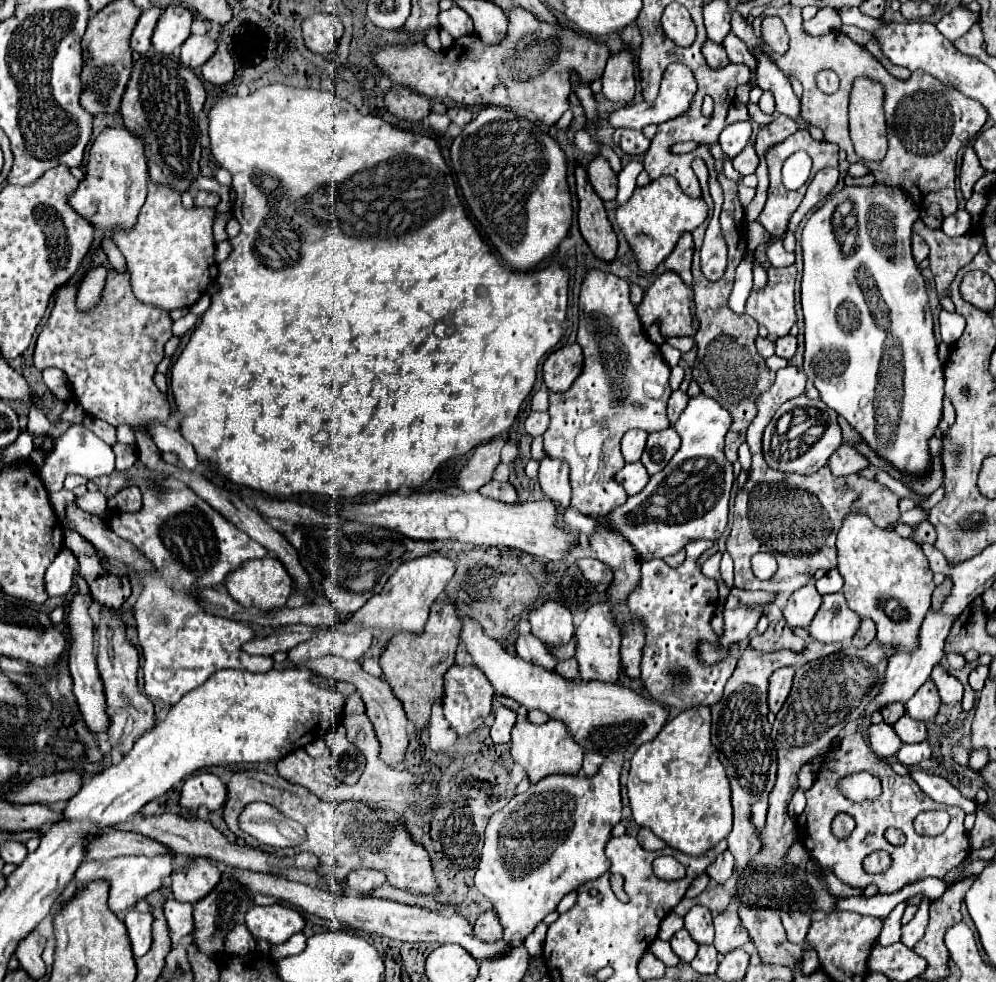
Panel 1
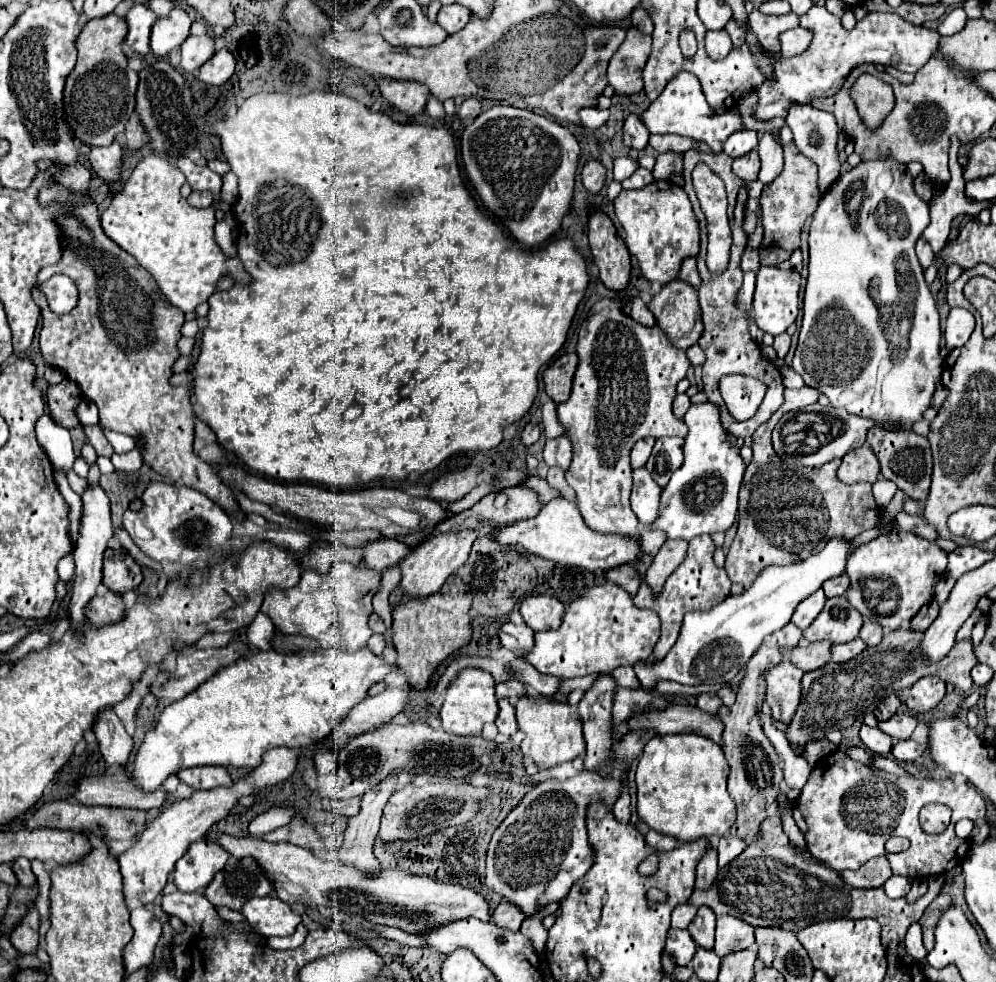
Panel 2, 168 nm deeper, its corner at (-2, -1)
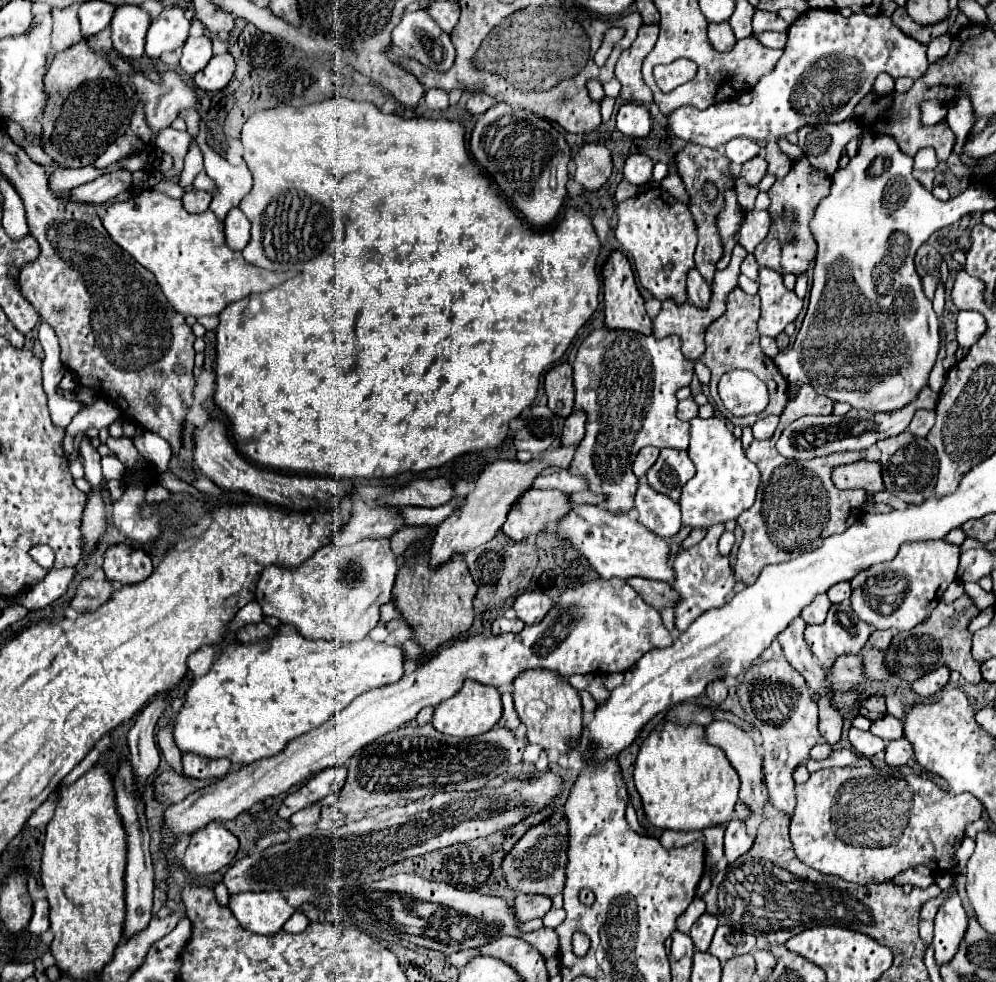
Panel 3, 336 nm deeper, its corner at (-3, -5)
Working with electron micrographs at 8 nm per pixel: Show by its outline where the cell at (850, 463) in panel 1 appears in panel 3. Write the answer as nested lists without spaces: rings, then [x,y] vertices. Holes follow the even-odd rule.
[[[858,461],[850,465],[838,465],[832,471],[832,481],[838,489],[864,489],[864,491],[884,491],[880,463]]]

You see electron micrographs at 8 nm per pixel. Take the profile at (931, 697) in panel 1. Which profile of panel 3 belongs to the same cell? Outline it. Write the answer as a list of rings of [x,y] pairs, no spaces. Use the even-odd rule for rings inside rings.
[[[938,667],[938,669],[926,673],[922,679],[916,679],[912,689],[922,697],[930,697],[936,691],[944,689],[944,685],[948,683],[948,677],[950,677],[950,669],[948,667]]]

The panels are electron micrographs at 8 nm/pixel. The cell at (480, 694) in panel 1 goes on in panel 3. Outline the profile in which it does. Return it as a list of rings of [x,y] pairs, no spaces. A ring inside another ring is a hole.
[[[466,681],[462,691],[454,695],[452,699],[442,701],[432,715],[432,727],[444,735],[456,735],[456,737],[476,737],[486,731],[490,731],[502,715],[502,703],[500,703],[500,693],[490,687],[482,685],[478,681]]]

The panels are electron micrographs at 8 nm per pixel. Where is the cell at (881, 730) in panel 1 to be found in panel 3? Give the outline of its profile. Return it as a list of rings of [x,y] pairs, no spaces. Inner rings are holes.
[[[850,727],[848,739],[850,739],[852,747],[854,747],[860,755],[864,755],[864,757],[868,757],[868,759],[874,757],[876,753],[882,753],[884,747],[886,747],[882,739],[878,739],[878,737],[872,735],[870,731],[860,731],[860,729],[856,729],[856,727]]]

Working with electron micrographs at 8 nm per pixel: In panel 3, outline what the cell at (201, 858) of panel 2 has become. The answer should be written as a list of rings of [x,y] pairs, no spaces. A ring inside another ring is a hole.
[[[220,821],[208,823],[202,831],[190,835],[190,845],[182,857],[182,867],[196,875],[216,873],[236,857],[238,847],[238,839]]]

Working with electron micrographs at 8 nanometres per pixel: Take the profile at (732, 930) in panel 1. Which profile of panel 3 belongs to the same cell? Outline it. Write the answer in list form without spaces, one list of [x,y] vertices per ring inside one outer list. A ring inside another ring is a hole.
[[[718,925],[716,933],[714,933],[714,939],[712,939],[712,945],[710,945],[708,951],[714,957],[718,957],[722,963],[726,963],[732,957],[750,953],[754,945],[756,945],[756,937],[754,935],[736,931],[736,929],[726,927],[726,925]]]

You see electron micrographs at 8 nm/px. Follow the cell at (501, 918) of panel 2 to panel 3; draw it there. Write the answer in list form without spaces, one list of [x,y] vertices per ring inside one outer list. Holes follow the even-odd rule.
[[[518,893],[516,897],[516,905],[514,905],[514,913],[518,917],[520,923],[526,923],[530,919],[542,919],[548,909],[552,907],[552,899],[548,895],[526,895],[526,893]]]

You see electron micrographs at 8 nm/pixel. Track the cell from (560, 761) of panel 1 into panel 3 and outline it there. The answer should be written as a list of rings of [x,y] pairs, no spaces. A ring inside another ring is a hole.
[[[534,669],[534,671],[524,671],[522,675],[518,675],[518,679],[514,679],[514,705],[520,715],[520,721],[528,727],[528,741],[538,743],[546,751],[568,753],[568,743],[576,741],[582,735],[584,727],[582,727],[580,695],[572,685],[568,685],[568,681],[562,675],[558,675],[554,671]]]

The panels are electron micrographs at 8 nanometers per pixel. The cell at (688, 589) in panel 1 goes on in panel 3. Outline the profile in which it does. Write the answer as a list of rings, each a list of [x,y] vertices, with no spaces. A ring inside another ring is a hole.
[[[718,523],[708,529],[706,537],[698,545],[680,551],[674,557],[676,579],[674,579],[672,587],[682,597],[680,603],[676,605],[676,629],[678,631],[684,631],[704,611],[722,607],[722,603],[726,603],[726,599],[732,595],[732,587],[736,583],[734,569],[730,565],[730,559],[720,555],[720,551],[718,551],[718,539],[722,533],[724,533],[724,523]]]

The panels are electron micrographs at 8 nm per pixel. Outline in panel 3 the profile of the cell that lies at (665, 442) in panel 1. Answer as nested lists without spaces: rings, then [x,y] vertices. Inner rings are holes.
[[[662,449],[658,461],[646,473],[646,479],[654,491],[668,495],[672,501],[678,501],[682,487],[688,483],[688,479],[694,477],[694,473],[694,463],[686,451]]]

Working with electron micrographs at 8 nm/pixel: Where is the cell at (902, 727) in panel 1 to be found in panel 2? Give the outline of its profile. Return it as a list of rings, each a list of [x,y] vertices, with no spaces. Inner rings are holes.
[[[899,711],[897,715],[893,715],[889,721],[881,721],[879,729],[887,735],[893,737],[893,741],[903,741],[903,739],[911,739],[911,733],[917,727],[917,719],[909,713]]]

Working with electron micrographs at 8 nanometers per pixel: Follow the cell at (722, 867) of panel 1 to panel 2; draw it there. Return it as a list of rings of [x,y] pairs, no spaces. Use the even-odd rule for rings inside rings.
[[[725,835],[719,839],[719,847],[717,847],[717,853],[719,853],[719,869],[727,867],[741,851],[745,849],[745,843],[737,837],[731,837],[731,835]]]

